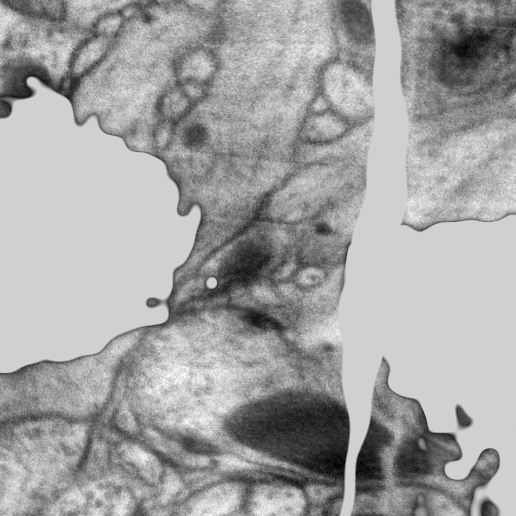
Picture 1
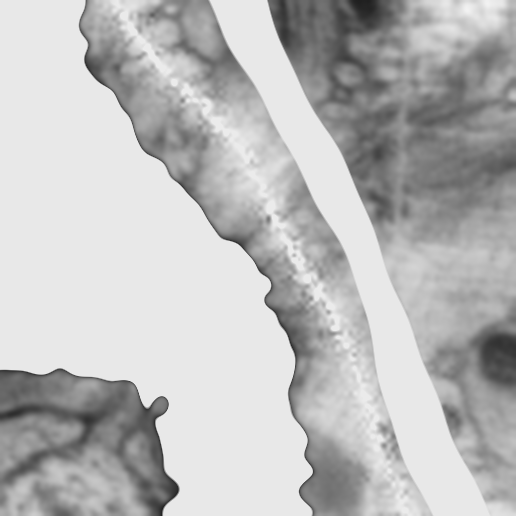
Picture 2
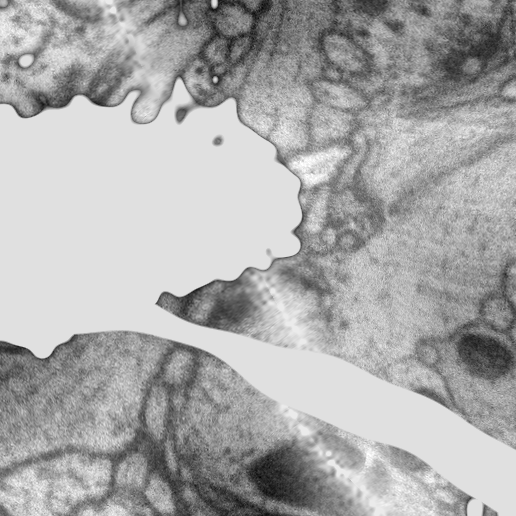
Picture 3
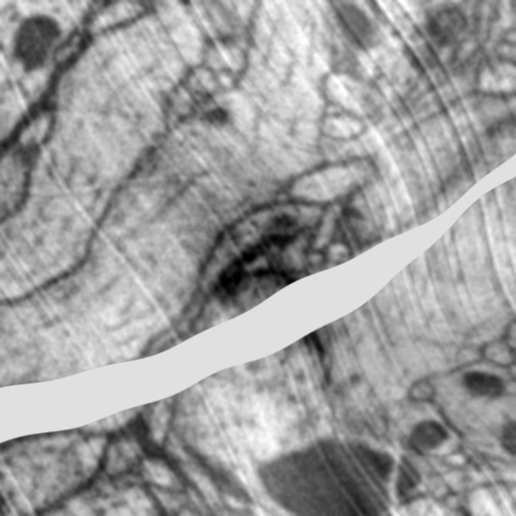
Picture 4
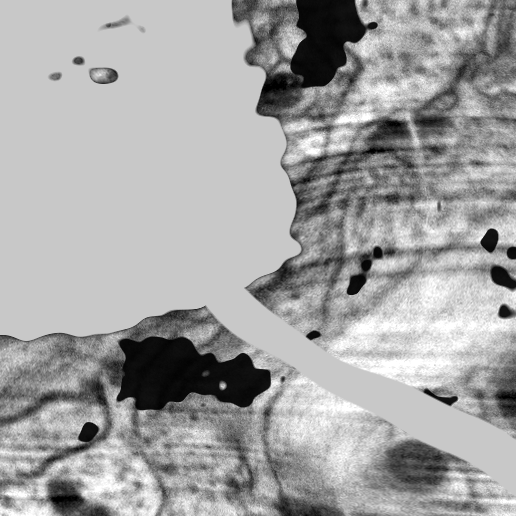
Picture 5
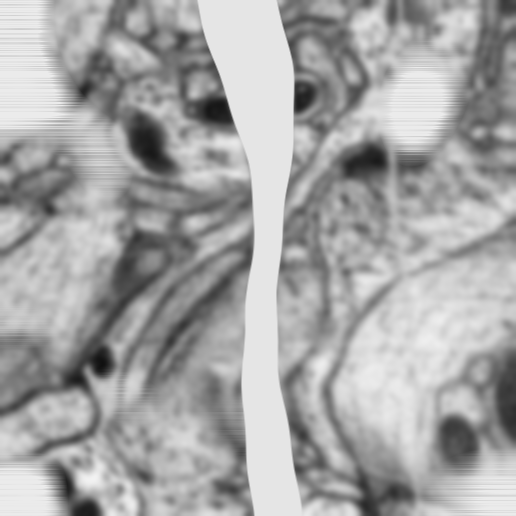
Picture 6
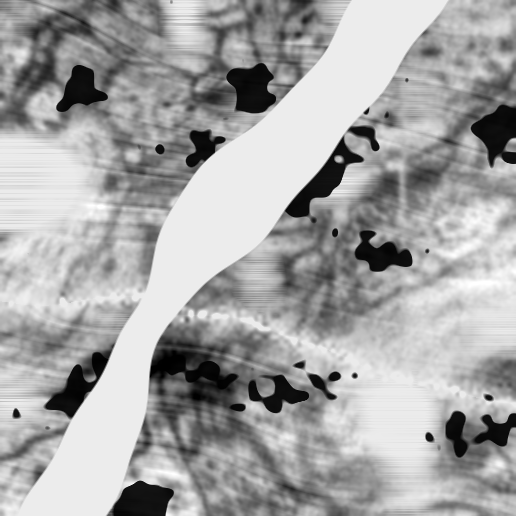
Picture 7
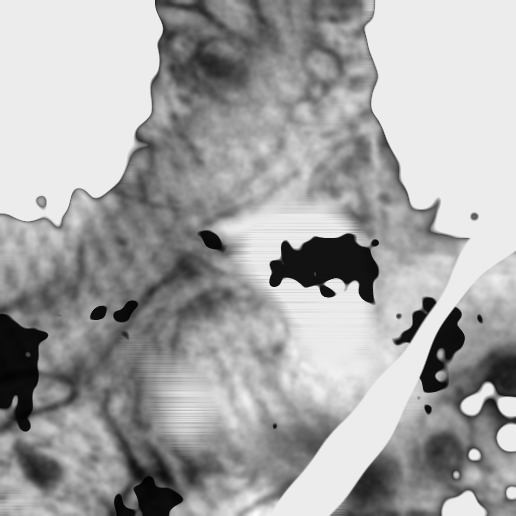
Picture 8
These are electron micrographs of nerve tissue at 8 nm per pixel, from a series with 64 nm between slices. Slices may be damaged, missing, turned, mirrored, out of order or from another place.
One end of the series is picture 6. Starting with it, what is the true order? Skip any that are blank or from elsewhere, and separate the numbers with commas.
6, 5, 7, 8, 2, 3, 4, 1

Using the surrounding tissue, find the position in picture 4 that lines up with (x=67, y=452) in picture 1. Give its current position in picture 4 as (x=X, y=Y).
(x=77, y=469)

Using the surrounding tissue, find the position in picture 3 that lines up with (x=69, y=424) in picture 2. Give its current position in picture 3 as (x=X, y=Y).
(x=100, y=463)

